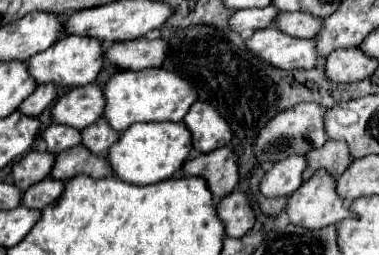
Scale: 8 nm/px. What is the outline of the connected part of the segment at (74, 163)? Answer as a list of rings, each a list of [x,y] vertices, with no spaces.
[[[78,145],[78,147],[72,147],[72,149],[58,153],[54,167],[50,171],[50,177],[58,179],[58,181],[68,181],[76,175],[104,179],[104,177],[112,175],[112,169],[104,157],[90,155],[90,151],[86,151],[86,147]]]

